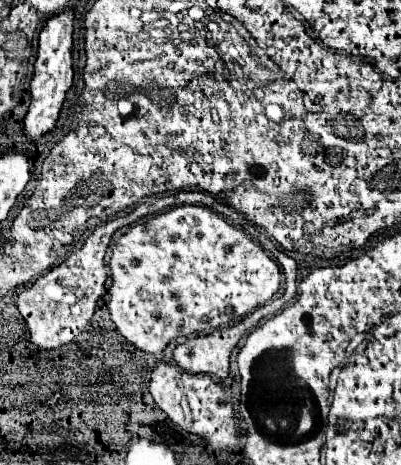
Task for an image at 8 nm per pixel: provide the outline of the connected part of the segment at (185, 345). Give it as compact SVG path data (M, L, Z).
M254 312L252 316L244 318L236 326L230 326L226 330L218 330L206 336L196 336L192 340L178 344L172 352L176 366L190 374L210 374L216 378L226 378L232 348L240 342L240 338L250 328L258 326L260 318L262 316Z

